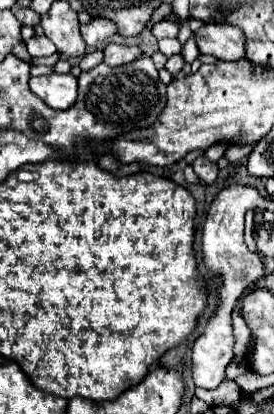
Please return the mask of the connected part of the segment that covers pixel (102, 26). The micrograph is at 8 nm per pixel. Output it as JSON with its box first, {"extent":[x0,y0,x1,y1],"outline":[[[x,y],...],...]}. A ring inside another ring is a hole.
{"extent":[79,17,117,49],"outline":[[[93,17],[89,23],[81,23],[79,31],[83,35],[83,41],[87,43],[89,49],[99,49],[103,47],[113,35],[117,35],[115,31],[115,23],[111,23],[109,19],[99,19]]]}

